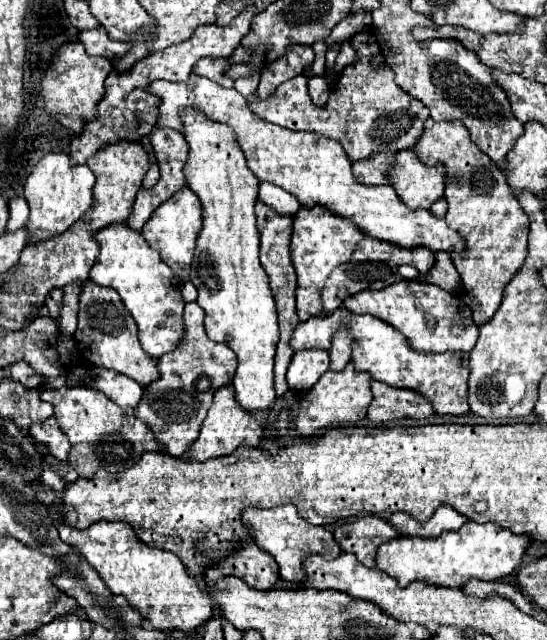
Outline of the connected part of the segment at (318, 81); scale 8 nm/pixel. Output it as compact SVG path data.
M312 76L308 78L308 92L310 92L310 98L314 104L318 106L324 106L326 100L328 100L328 80L324 76Z

